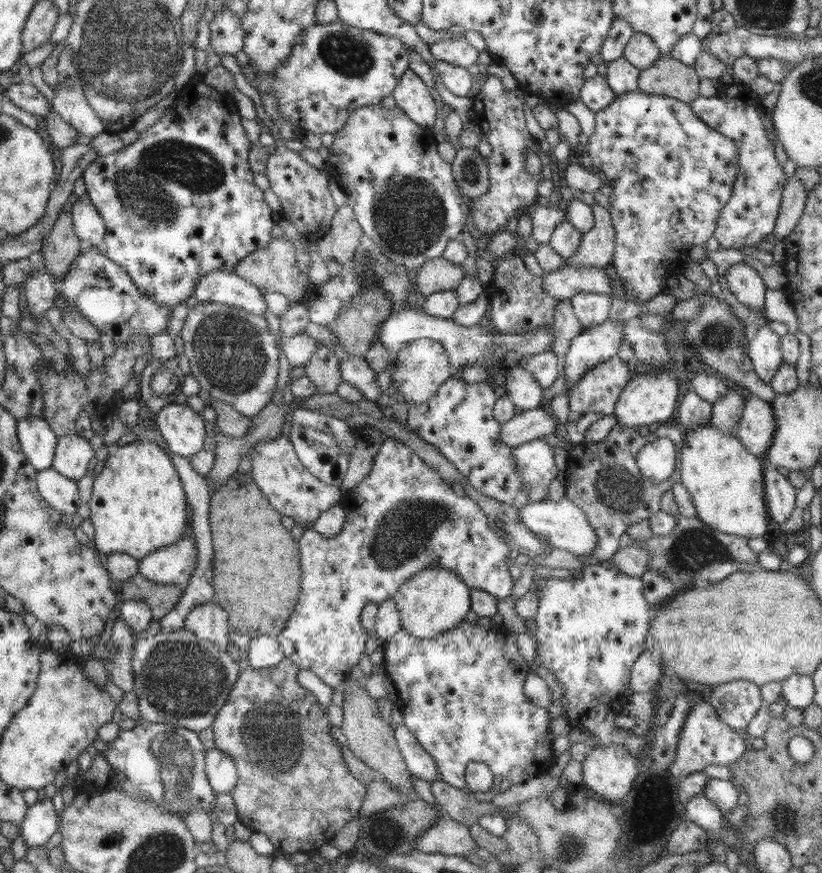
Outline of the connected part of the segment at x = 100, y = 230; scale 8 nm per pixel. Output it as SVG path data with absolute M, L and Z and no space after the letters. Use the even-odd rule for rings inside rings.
M84 197L74 202L70 214L78 239L89 241L92 247L102 248L105 224L98 210Z

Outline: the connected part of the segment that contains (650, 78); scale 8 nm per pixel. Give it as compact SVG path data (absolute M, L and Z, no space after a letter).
M667 55L658 57L652 66L640 71L638 88L648 94L665 95L691 103L699 97L699 80L692 66Z

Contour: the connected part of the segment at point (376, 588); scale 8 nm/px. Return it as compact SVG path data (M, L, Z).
M387 438L383 441L382 447L378 454L376 454L373 461L370 472L364 477L364 480L352 490L348 490L343 493L340 504L346 508L348 514L348 520L345 521L342 530L336 536L330 536L325 538L320 533L315 532L313 529L305 529L302 538L299 541L299 553L300 553L300 568L301 568L301 589L299 599L296 606L289 614L285 627L281 633L277 636L277 640L280 643L280 648L291 662L298 669L310 670L314 672L318 678L324 682L330 688L340 688L344 684L350 675L350 670L356 666L361 660L365 652L365 643L368 640L367 630L361 625L361 612L362 609L369 603L380 604L385 600L393 598L394 594L398 592L398 589L404 582L406 582L411 576L418 574L425 568L440 567L446 570L451 570L458 574L462 579L462 582L468 586L468 588L477 588L483 590L488 594L493 594L496 598L502 600L511 596L512 587L514 585L512 576L508 571L509 564L506 559L510 554L511 549L489 526L487 516L484 511L470 498L458 496L458 494L452 491L451 485L445 480L442 480L438 474L430 468L420 457L416 456L410 448L404 446L402 442L395 438Z

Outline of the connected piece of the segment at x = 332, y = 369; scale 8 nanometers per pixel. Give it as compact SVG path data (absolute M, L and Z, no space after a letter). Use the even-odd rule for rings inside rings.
M318 346L308 363L304 366L305 375L312 381L318 393L332 394L337 392L341 377L340 358L334 350Z

